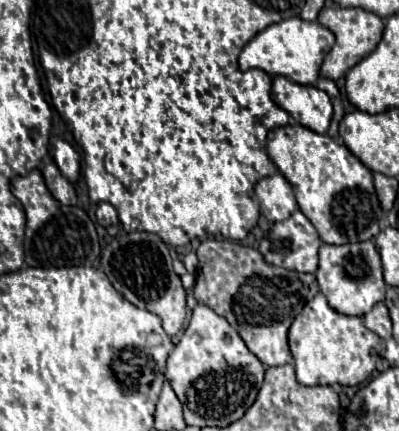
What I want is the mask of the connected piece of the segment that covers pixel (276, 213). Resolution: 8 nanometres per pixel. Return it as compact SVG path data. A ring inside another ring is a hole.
M282 174L262 178L254 190L260 200L260 210L270 222L282 222L298 210L292 186Z

